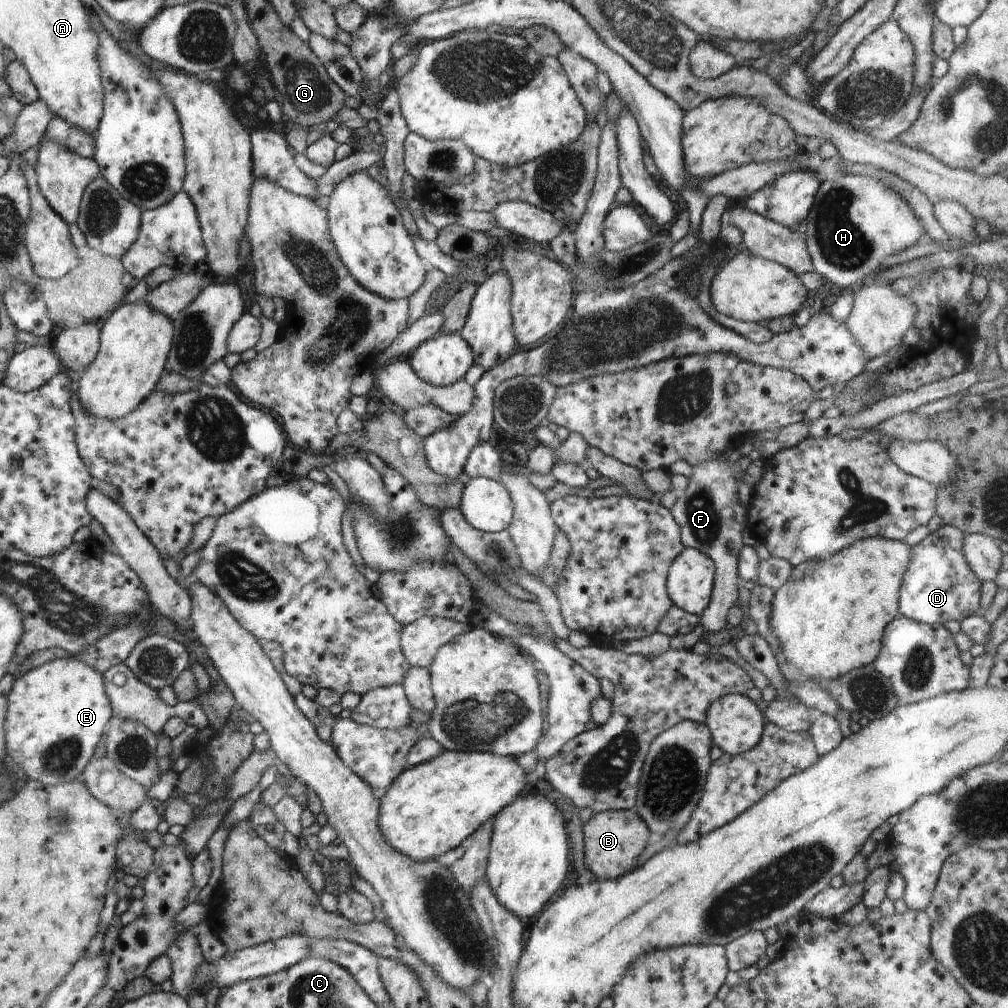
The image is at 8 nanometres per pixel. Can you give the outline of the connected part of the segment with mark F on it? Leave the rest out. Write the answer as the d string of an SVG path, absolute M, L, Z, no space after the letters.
M711 459L700 465L692 465L688 487L678 495L671 508L678 524L681 541L685 547L703 552L715 564L715 579L709 605L701 615L704 633L727 628L727 612L741 600L743 592L736 586L738 553L743 547L743 531L746 529L747 512L740 505L737 480L742 480L744 469L736 463Z

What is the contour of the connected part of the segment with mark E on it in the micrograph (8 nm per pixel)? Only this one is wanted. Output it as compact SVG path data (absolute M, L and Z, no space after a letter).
M74 656L44 663L15 679L6 696L8 712L5 718L5 743L8 747L7 757L16 763L26 780L56 786L72 782L78 774L82 774L84 766L92 760L104 738L109 721L114 717L105 686L104 674L86 666Z

